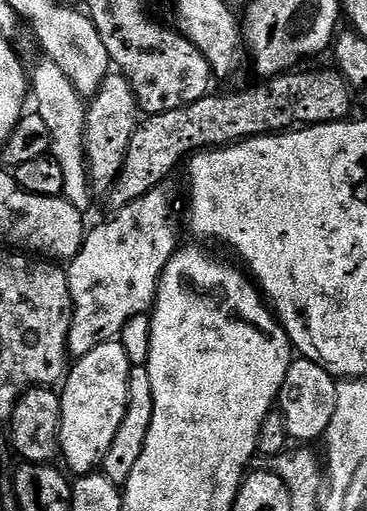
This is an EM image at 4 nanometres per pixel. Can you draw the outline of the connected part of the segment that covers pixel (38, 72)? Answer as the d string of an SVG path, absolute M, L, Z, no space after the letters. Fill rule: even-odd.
M45 59L32 69L32 105L44 119L50 136L50 153L56 163L60 163L60 171L64 171L65 198L77 209L89 210L92 186L90 175L86 172L86 111L87 102L72 87L72 79L56 67L56 63Z

